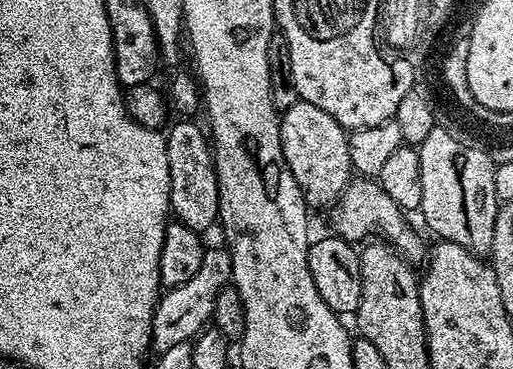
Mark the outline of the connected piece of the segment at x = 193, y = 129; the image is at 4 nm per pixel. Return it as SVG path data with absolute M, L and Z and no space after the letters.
M178 120L174 127L169 127L170 134L165 135L168 148L168 176L170 177L170 209L173 217L188 228L206 232L210 225L218 222L218 177L214 171L212 142L207 131L197 126L194 120Z

